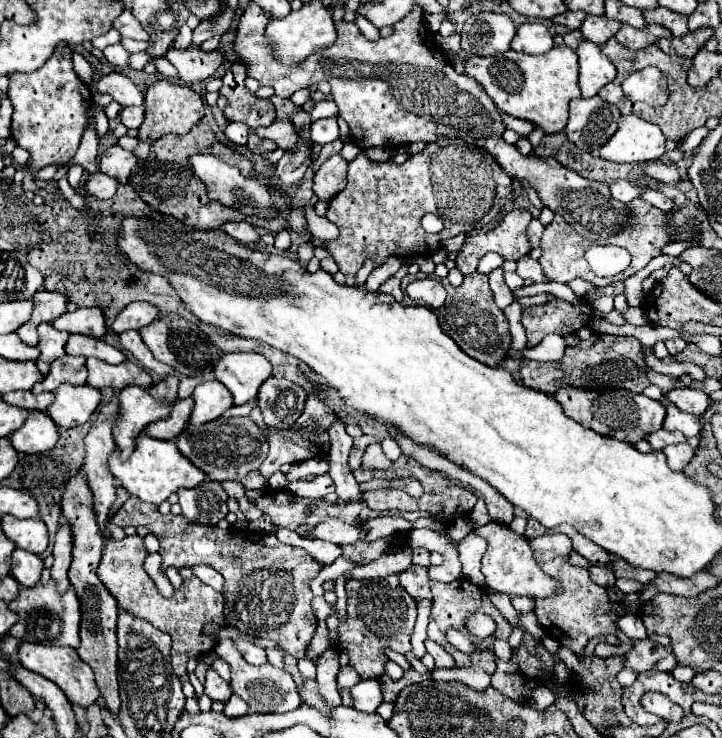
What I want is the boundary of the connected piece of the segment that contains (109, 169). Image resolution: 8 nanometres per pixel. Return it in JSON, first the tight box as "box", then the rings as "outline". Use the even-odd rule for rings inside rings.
{"box":[100,144,140,184],"outline":[[[116,144],[116,146],[108,148],[108,150],[102,154],[100,172],[118,178],[120,184],[126,184],[126,180],[130,178],[132,170],[134,170],[138,164],[140,164],[140,160],[136,158],[134,152],[124,150],[122,146]]]}

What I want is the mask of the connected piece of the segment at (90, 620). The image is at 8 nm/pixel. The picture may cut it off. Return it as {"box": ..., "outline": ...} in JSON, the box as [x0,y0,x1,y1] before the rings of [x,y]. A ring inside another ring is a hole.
{"box":[60,470,120,718],"outline":[[[84,470],[72,478],[68,484],[70,490],[64,492],[64,498],[60,502],[62,518],[68,518],[68,524],[72,528],[72,564],[68,570],[70,586],[76,590],[76,596],[80,600],[80,648],[78,656],[94,670],[96,674],[96,686],[100,688],[100,694],[104,698],[104,704],[112,712],[112,716],[118,718],[120,714],[120,692],[118,692],[118,640],[116,640],[116,620],[118,620],[118,606],[116,598],[104,588],[104,584],[96,578],[96,568],[102,558],[104,550],[104,536],[96,522],[96,512],[92,510],[92,492],[88,490],[88,482],[84,476]]]}

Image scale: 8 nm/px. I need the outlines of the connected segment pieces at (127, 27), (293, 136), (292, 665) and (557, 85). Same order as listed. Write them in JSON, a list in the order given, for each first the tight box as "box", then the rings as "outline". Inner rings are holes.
[{"box":[114,6,150,40],"outline":[[[124,6],[124,12],[114,20],[114,28],[118,28],[118,32],[126,38],[132,40],[148,40],[150,34],[140,26],[140,22],[136,22],[134,14],[130,12],[130,6]]]},{"box":[256,120,298,150],"outline":[[[276,120],[272,126],[258,128],[256,130],[260,136],[264,138],[272,138],[278,148],[286,148],[286,150],[296,150],[296,142],[298,142],[298,134],[294,132],[294,126],[290,120]]]},{"box":[282,650,302,686],"outline":[[[282,650],[284,652],[284,661],[286,664],[286,670],[292,675],[294,681],[298,686],[301,686],[302,684],[302,676],[298,670],[297,663],[298,660],[294,658],[291,654],[288,654],[288,652]]]},{"box":[466,46,580,134],"outline":[[[554,46],[542,56],[520,54],[508,50],[500,56],[472,56],[466,62],[466,74],[476,78],[498,110],[510,116],[524,118],[540,126],[546,134],[562,132],[568,122],[568,102],[580,96],[578,88],[578,56],[568,46]]]}]

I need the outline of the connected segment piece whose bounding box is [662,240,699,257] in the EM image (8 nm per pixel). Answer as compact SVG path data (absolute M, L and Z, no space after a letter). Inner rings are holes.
M694 240L694 242L692 242L691 244L690 242L671 243L662 249L662 254L678 257L683 251L687 250L689 247L696 247L698 245L699 244L698 242L696 242L696 240Z

